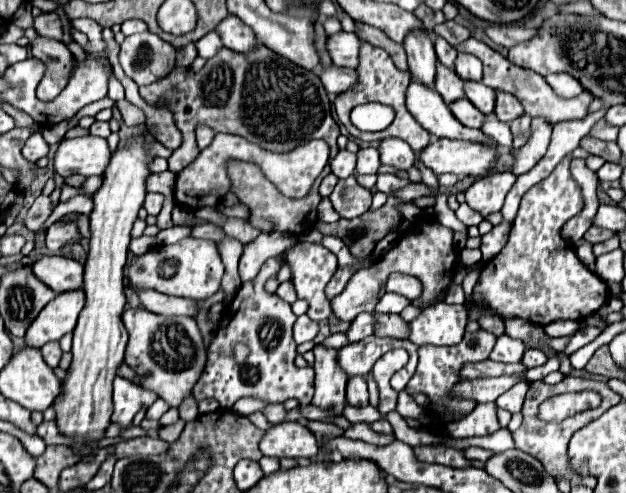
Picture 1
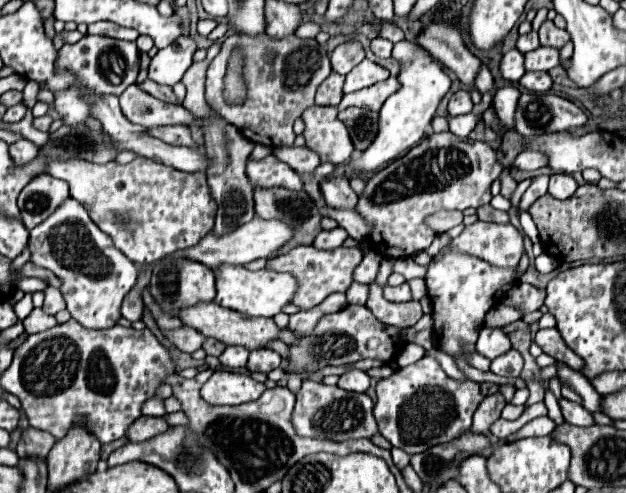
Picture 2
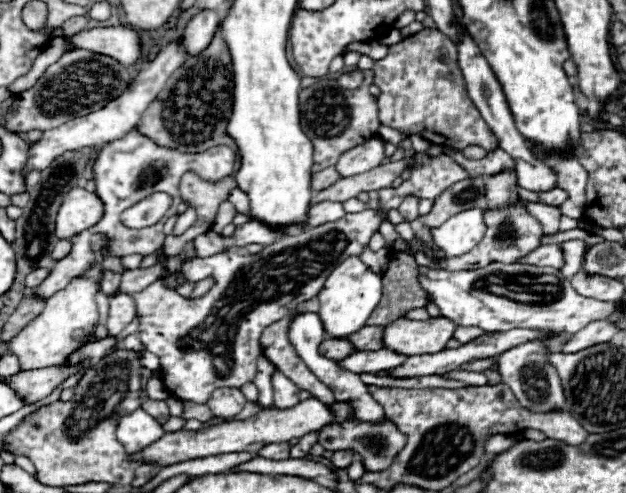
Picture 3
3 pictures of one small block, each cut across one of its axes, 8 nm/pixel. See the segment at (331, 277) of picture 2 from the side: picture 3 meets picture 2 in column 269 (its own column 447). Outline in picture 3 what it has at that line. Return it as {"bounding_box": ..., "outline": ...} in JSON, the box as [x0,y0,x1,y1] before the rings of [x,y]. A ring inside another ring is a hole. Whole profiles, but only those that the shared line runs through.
{"bounding_box":[444,200,544,270],"outline":[[[518,200],[516,204],[510,204],[506,208],[494,208],[494,210],[486,208],[484,212],[486,212],[484,214],[486,236],[482,238],[482,242],[476,248],[466,252],[466,256],[446,258],[446,262],[444,262],[446,270],[478,270],[478,268],[484,268],[492,262],[516,264],[518,258],[526,256],[526,252],[532,252],[534,248],[540,246],[540,238],[544,236],[544,230],[536,222],[536,218],[528,214],[524,200]]]}

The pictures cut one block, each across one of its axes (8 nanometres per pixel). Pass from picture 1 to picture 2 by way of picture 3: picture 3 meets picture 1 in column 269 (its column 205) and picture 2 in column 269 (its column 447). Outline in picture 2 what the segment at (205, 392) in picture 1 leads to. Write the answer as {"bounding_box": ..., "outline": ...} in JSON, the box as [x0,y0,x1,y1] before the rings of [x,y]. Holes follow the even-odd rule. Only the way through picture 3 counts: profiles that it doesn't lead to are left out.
{"bounding_box":[246,156,302,190],"outline":[[[266,156],[264,160],[248,160],[246,176],[258,188],[288,188],[302,190],[302,180],[292,168],[276,160],[274,156]]]}

